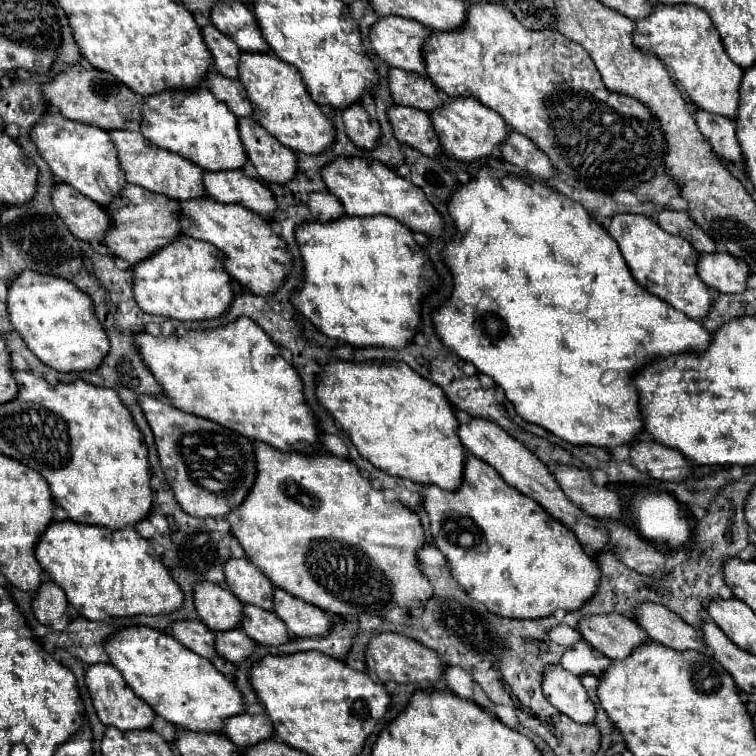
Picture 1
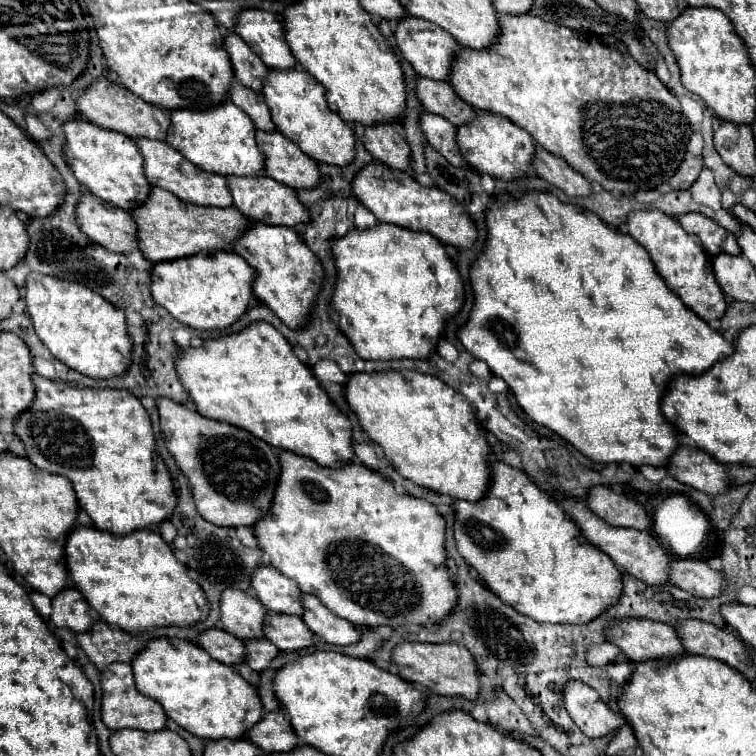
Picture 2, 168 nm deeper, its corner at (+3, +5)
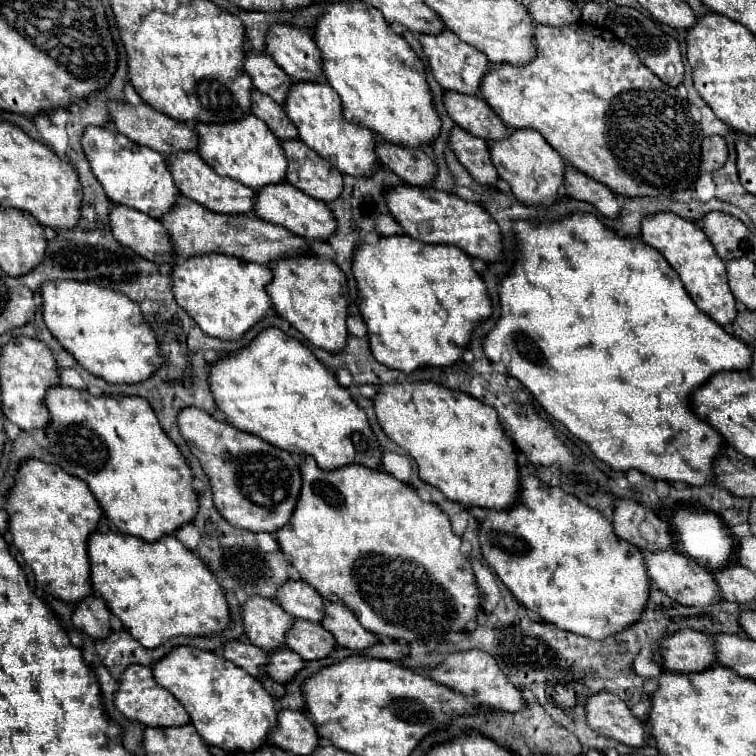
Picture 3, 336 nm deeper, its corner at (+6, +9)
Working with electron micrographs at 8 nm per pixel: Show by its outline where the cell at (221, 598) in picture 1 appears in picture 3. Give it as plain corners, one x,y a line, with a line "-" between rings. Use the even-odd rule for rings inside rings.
248,596
240,606
240,618
248,642
262,650
276,650
284,646
284,634
292,626
292,616
284,612
274,600

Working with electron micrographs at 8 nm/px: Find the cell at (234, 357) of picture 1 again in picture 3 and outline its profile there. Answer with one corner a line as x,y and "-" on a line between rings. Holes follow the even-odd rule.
270,326
270,328
262,330
248,346
232,352
232,354
226,354
226,356
222,356
222,358
216,360
216,362
210,362
208,368
210,368
210,370
208,370
208,384
210,384
210,392
212,392
212,396
214,396
216,408
226,416
226,422
232,424
232,426
236,426
238,430
256,434
258,438
264,438
264,442
268,442
268,444
272,444
272,446
280,446
282,450
288,450
288,452
294,452
294,454
308,454
308,456
312,456
312,458
318,462
318,466
320,466
322,470
336,470
336,468
342,468
342,466
348,466
348,464
362,464
362,466
368,466
368,468
378,468
378,464
380,464
380,444
378,444
376,436
374,436
372,430
370,430
370,424
368,424
368,420
366,420
366,414
356,406
356,402
350,398
348,390
342,388
342,386
334,380
334,374
332,374
322,362
318,362
318,360
314,358
314,354
312,354
302,342
298,342
296,338
290,338
290,336
286,336
282,330

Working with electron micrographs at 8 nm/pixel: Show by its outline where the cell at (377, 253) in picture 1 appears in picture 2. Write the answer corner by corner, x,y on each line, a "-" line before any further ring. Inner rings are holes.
379,224
367,230
351,230
347,236
333,240
333,256
339,278
333,294
333,308
339,312
341,330
349,336
353,348
363,360
423,360
439,344
447,318
457,314
465,302
465,290
459,270
455,268
445,246
427,232

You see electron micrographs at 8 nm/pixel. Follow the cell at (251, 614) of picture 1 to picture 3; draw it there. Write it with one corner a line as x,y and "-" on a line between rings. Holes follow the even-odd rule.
296,618
286,634
286,646
300,654
304,660
318,660
332,652
336,646
332,634
318,622

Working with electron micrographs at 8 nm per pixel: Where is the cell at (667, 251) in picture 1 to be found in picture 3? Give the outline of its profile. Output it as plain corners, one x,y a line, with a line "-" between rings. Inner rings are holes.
656,212
642,220
640,238
646,244
652,244
670,262
670,266
678,272
686,292
704,314
708,314
720,326
732,322
732,318
736,316
736,300
728,288
726,266
712,250
712,244
708,244
706,234
700,226
672,212

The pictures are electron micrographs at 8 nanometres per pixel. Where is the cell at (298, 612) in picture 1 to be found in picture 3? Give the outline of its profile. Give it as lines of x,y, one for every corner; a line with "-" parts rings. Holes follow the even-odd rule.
324,602
324,618
320,624
336,638
338,646
350,650
366,650
378,640
378,636
366,632
360,622
356,622
356,616
340,602

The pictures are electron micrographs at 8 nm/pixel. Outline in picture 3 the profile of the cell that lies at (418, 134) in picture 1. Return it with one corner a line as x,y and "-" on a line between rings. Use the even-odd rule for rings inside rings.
456,126
450,132
450,148
452,148
454,156
458,158
458,162
472,174
472,178
476,182
486,184
486,186
496,184
498,174
490,162
484,138
472,136
466,130
462,130
460,126

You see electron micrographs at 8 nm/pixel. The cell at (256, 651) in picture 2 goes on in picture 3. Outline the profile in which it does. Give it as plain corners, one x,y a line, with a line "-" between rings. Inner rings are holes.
280,648
268,654
268,664
264,666
264,670
268,672
268,676
280,684
288,682
300,668
304,666
302,658
292,652
290,648

